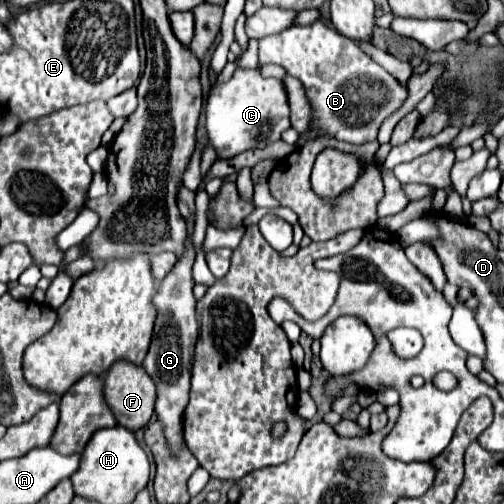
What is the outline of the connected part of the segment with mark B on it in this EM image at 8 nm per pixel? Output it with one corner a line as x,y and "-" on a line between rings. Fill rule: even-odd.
314,22
310,26
292,26
284,32
272,34
270,38
260,38
258,48
260,48
260,64
270,64
270,62
280,64
288,76
298,78
304,86
306,98
312,106
312,124
310,130
298,138
298,146
318,136
330,136
350,144
372,142
378,136
380,124
386,118
390,118
394,112
398,112
408,98
406,86
402,86
382,66
378,66
372,58
368,58
352,40
344,38
336,30
326,28
322,22

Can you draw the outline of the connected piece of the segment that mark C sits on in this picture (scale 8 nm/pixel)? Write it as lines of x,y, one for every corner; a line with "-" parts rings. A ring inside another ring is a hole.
256,68
256,70
236,70
230,82
212,86
208,102
206,102
206,130
220,158
232,158
252,148
264,148
280,140
280,134
288,128
290,128
290,108
288,108
288,98
284,96
282,80
262,78

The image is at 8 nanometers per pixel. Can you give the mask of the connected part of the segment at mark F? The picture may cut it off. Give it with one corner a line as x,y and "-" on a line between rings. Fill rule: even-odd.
116,362
104,380
104,400
112,408
112,414
120,426
130,432
136,432
148,424
154,414
154,400
156,400
156,386
152,378
144,372
142,366
134,366
128,362

